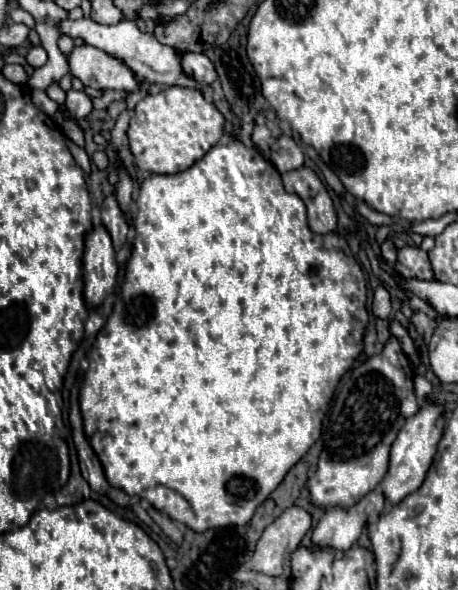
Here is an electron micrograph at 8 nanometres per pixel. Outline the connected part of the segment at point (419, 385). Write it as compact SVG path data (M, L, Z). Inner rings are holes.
M416 377L416 379L414 379L414 393L416 393L418 399L428 397L428 395L432 393L432 385L430 385L430 381L428 381L426 377Z

